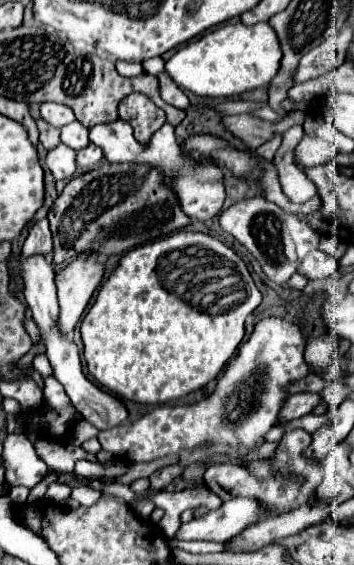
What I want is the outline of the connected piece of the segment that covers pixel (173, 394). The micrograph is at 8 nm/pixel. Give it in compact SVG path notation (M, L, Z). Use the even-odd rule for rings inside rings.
M176 231L128 251L98 289L94 305L80 323L84 359L90 375L110 393L128 401L154 405L182 399L214 381L244 337L244 319L262 301L244 261L222 241L194 231ZM232 263L230 275L216 277L222 265Z

